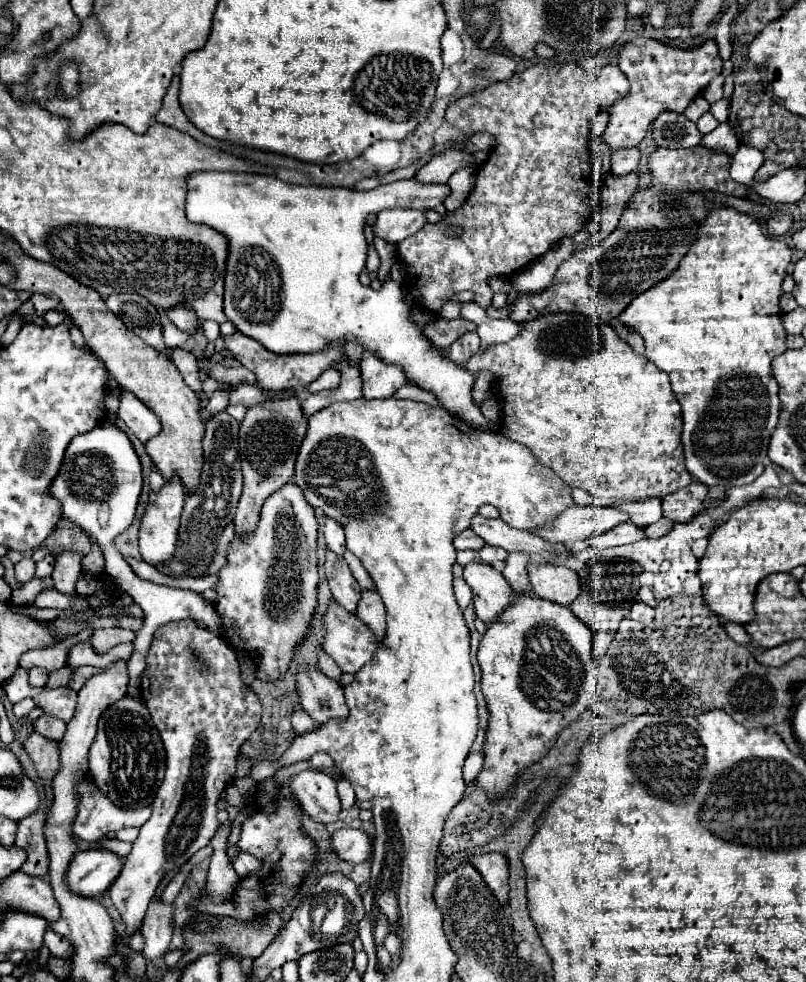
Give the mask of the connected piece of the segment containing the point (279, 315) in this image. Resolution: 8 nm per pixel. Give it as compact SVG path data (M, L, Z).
M206 171L206 173L190 173L188 179L188 193L186 193L186 217L190 223L196 223L196 225L208 225L212 229L216 229L218 233L222 233L226 239L228 239L228 259L226 259L226 273L224 273L224 313L228 317L228 321L232 321L236 325L236 329L248 337L254 337L256 341L260 341L266 349L274 351L274 353L314 353L314 351L320 351L328 341L348 341L348 339L358 339L364 343L366 349L378 353L378 357L382 357L384 361L388 363L396 363L404 369L406 377L410 381L414 381L420 389L424 391L430 391L434 393L442 403L444 407L460 417L462 421L466 421L468 425L476 427L476 429L482 429L482 431L490 431L490 433L496 433L500 429L498 423L490 423L482 411L474 405L472 401L472 385L474 385L474 375L464 371L460 365L456 365L454 361L446 359L444 355L436 353L428 341L426 341L426 335L414 325L408 321L408 315L410 315L410 307L402 301L402 295L400 295L400 285L392 279L388 279L383 288L379 291L370 289L370 286L364 286L360 283L360 273L362 269L366 267L366 257L368 257L368 241L364 237L364 225L368 221L368 217L372 213L380 213L384 209L392 209L392 207L410 207L410 209L434 209L436 205L442 205L444 199L450 195L450 187L448 185L422 185L414 179L406 179L406 181L394 181L394 183L388 183L388 185L378 185L376 189L370 189L370 191L358 191L358 189L348 189L348 187L318 187L318 185L290 185L290 183L284 183L280 181L278 177L274 175L254 175L254 173L218 173L218 171Z

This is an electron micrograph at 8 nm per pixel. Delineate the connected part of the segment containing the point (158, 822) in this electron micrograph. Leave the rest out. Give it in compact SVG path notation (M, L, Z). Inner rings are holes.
M194 619L170 621L154 633L154 641L146 657L146 669L142 673L140 693L158 733L162 737L174 733L172 739L174 745L172 749L166 747L166 777L154 797L152 817L140 827L140 835L134 841L134 847L126 857L120 875L110 885L110 897L126 923L126 935L120 939L121 944L126 947L129 947L130 937L139 930L148 903L162 875L168 873L170 869L184 865L198 849L206 847L212 835L216 833L220 825L216 819L218 797L222 795L224 787L236 777L240 747L258 729L262 715L262 703L258 695L240 677L236 651L226 641L200 627Z

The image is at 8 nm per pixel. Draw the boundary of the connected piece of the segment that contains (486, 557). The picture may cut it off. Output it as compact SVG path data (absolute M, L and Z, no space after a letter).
M484 545L480 551L478 551L478 555L480 555L480 559L484 561L484 563L494 563L494 561L504 561L506 557L508 557L508 553L504 551L504 549L498 549L498 547L490 547L490 545Z

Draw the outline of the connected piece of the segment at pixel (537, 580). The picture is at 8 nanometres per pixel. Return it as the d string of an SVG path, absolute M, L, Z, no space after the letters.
M532 561L528 563L528 577L536 597L558 605L568 607L580 593L578 575L562 565Z

